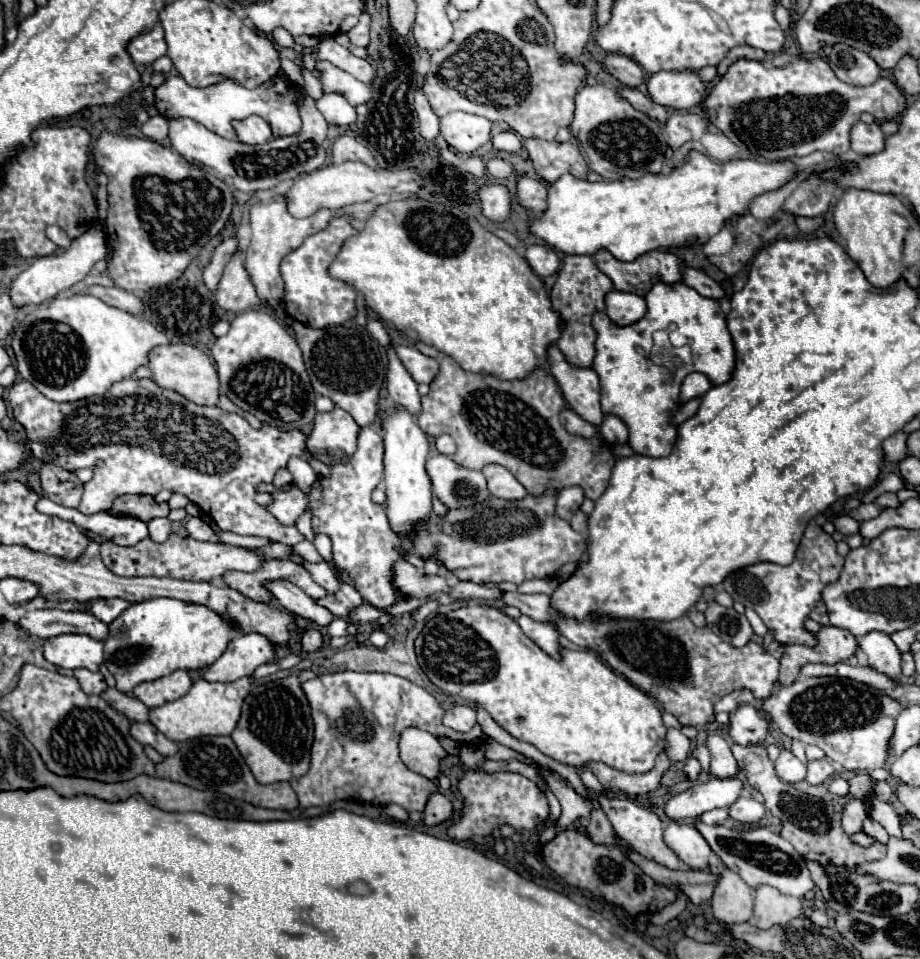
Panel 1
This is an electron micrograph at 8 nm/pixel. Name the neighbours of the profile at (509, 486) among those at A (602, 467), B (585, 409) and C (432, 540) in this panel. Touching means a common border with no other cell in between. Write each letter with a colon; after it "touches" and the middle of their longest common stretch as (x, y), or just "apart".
A: touches (511, 473)
B: apart
C: touches (510, 499)

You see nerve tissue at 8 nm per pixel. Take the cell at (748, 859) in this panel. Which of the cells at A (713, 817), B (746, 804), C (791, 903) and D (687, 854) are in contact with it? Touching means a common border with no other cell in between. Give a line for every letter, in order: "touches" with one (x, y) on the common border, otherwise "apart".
A: touches (711, 824)
B: touches (751, 825)
C: touches (780, 891)
D: touches (704, 838)

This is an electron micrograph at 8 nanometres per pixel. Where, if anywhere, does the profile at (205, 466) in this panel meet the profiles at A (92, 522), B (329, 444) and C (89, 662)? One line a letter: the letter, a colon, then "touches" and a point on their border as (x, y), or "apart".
A: touches (92, 513)
B: touches (305, 442)
C: apart

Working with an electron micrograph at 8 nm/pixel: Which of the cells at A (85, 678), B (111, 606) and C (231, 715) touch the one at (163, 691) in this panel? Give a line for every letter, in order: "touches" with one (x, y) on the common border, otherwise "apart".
A: apart
B: apart
C: touches (175, 699)

